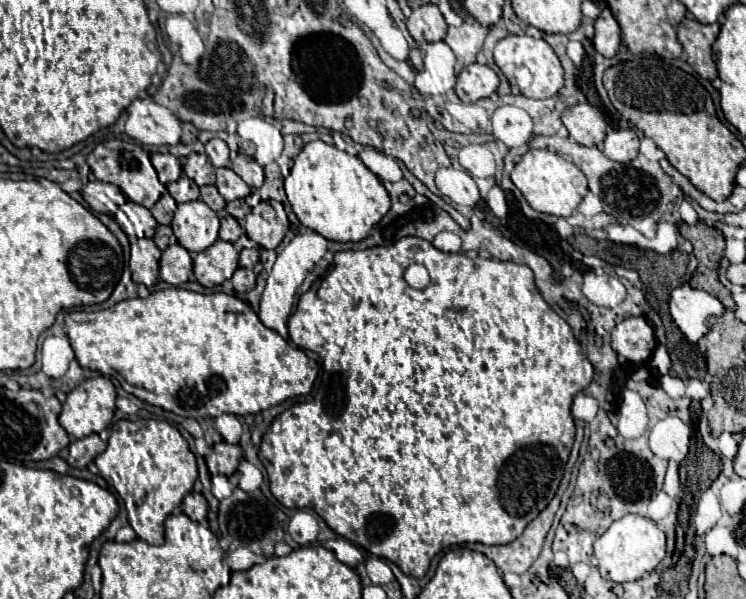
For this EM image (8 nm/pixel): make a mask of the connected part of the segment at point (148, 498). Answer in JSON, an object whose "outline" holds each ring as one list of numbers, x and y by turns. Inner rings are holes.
{"outline":[[121,419,111,425,107,449,95,457,99,475,113,487,123,499,129,515,129,523,135,529,137,537,161,545,163,539,163,521,165,517,183,501,183,497,193,489,197,479,195,455,189,449,189,443,183,435,171,427,167,421,147,419,147,425,141,431,133,433,133,421],[125,481,133,483,133,491,125,489]]}

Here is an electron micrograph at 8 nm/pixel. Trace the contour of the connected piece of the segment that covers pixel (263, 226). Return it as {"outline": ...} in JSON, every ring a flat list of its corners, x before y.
{"outline":[[269,201,269,203,275,207,275,219,273,221,265,221,263,215,261,215,263,207,257,205,245,217,245,231,247,231,249,239,259,243,261,247,277,249,289,230,290,224,285,211,283,211,283,205,277,203,277,201]]}

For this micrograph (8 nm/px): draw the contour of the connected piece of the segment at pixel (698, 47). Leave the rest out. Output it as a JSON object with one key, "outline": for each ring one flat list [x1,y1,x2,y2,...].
{"outline":[[689,13,681,21,677,39,683,45,683,51,687,55,687,63,705,79,712,81,717,77,715,63,711,57,711,45,717,37,717,29,713,25,703,25,695,21]]}

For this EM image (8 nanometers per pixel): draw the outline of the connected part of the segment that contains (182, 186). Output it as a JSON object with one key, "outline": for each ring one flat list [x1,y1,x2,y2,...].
{"outline":[[181,175,179,181,169,183,169,185,167,185,167,191,169,191,169,195,171,195,177,203,195,201,195,199,199,199,200,196,197,183,193,183,187,175]]}

